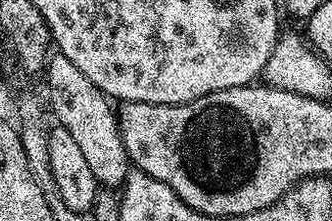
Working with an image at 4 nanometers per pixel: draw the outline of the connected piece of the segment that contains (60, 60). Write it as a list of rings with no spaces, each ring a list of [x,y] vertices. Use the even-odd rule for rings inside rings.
[[[54,52],[49,55],[44,66],[44,79],[50,89],[50,106],[54,109],[57,125],[63,126],[76,139],[87,162],[92,168],[92,176],[96,176],[99,187],[121,188],[125,182],[132,163],[124,148],[122,133],[118,127],[118,116],[111,99],[103,94],[68,56]]]

